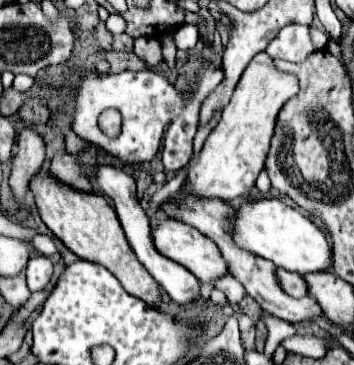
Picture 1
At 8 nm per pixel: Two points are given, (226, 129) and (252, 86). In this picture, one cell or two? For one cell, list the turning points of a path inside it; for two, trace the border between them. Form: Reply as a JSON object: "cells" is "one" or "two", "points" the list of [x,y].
{"cells":"one","points":[[239,108]]}

